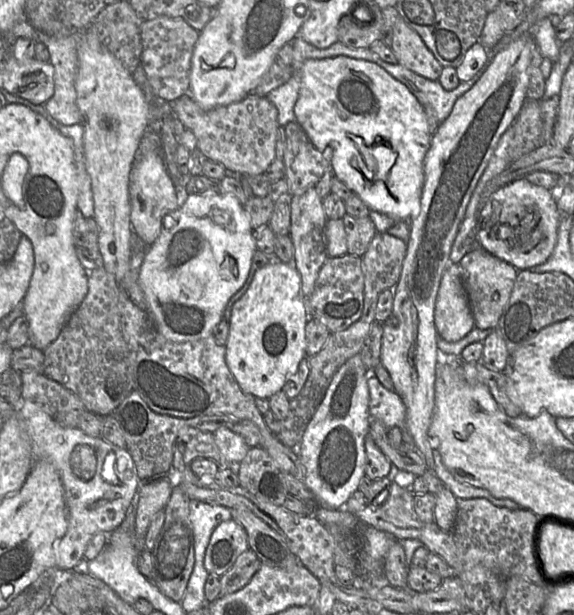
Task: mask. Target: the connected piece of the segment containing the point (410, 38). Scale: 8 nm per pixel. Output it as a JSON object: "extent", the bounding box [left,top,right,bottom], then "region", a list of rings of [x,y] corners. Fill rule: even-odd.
{"extent":[391,16,443,80],"region":[[[401,16],[395,18],[391,48],[397,63],[429,80],[438,80],[443,66],[429,50],[421,36]]]}

